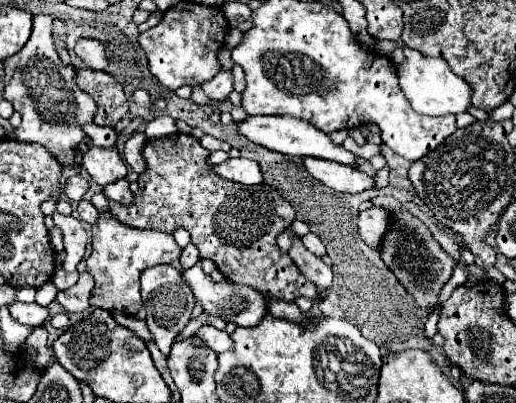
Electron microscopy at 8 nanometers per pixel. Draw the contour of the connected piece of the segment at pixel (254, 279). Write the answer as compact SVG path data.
M170 135L150 139L142 147L146 171L140 175L140 193L132 205L110 201L108 209L122 223L138 229L172 233L176 227L190 231L200 257L210 259L222 275L238 285L250 285L268 299L294 301L296 297L318 299L316 287L298 271L288 253L282 253L276 237L296 219L294 207L270 185L242 185L226 181L208 165L208 155L192 135Z

